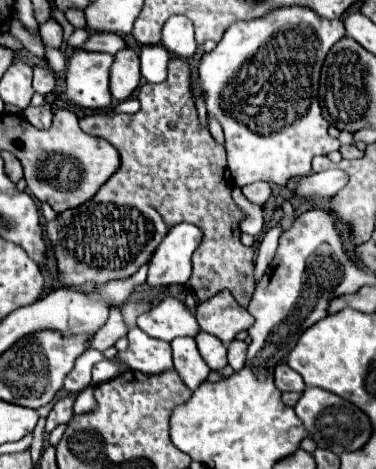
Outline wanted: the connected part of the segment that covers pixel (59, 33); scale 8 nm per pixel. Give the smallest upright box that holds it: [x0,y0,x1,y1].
[39,18,63,48]

